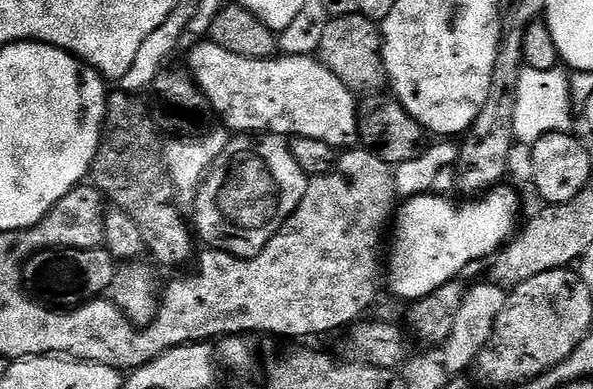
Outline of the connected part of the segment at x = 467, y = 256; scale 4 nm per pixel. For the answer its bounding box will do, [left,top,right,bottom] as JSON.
[388,186,518,302]

